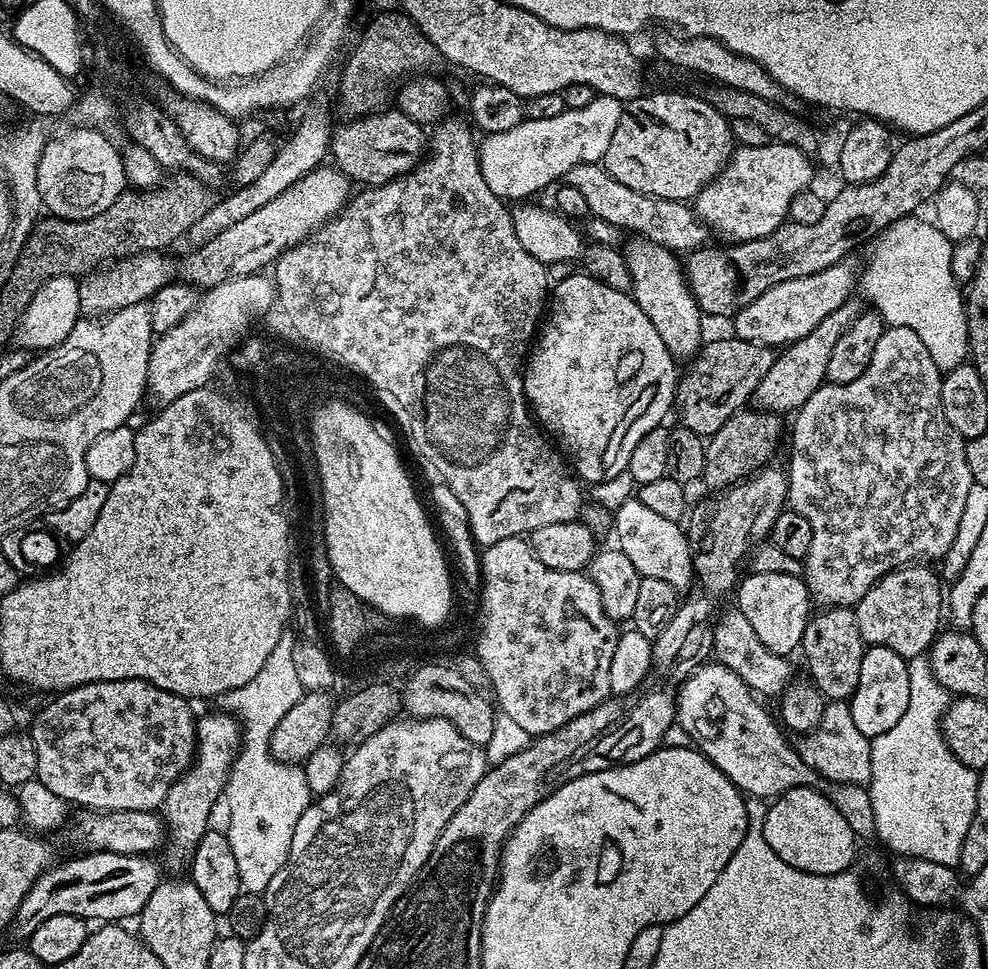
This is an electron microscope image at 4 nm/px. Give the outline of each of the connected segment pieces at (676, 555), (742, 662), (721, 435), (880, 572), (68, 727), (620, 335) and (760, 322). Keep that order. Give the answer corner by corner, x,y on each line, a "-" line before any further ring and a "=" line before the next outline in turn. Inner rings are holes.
638,498
623,501
614,511
610,528
616,531
615,543
620,552
630,558
634,570
646,578
658,578
661,582
670,582
678,590
684,590
694,584
692,570
692,546
688,542
687,531
677,521
661,518
654,510
642,506
=
733,607
732,612
722,616
712,629
712,650
715,659
739,676
754,693
761,697
779,697
784,688
794,679
791,664
793,661
782,654
774,654
774,650
766,650
766,645
758,639
758,633
751,628
746,614
742,614
740,607
=
741,410
735,412
712,436
707,437
705,450
705,468
702,484
708,490
723,490
739,484
745,476
751,476
757,470
765,467
768,460
776,452
780,444
780,435
785,435
786,424
775,412
759,410
=
906,326
885,327
882,338
878,340
878,346
874,346
874,358
870,366
854,382
845,384
824,383
821,388
814,390
810,398
795,413
793,424
790,424
790,436
792,432
792,461
786,464
788,474
788,498
787,507
791,511
802,514
810,522
810,530
814,530
814,542
810,542
810,554
806,557
803,579
808,586
808,595
816,600
824,608
842,608
855,606
859,600
870,590
876,581
881,580
887,572
893,572
895,568
902,568
905,564
917,562
940,562
950,550
955,535
958,534
958,524
961,521
962,510
965,509
966,498
972,487
972,475
970,466
966,466
966,441
963,436
946,422
946,414
942,410
942,373
934,364
930,353
926,350
926,342
918,338
914,330
=
99,680
83,684
77,688
69,688
67,692
61,692
36,716
36,721
32,724
30,735
34,742
34,750
38,750
38,770
36,779
41,784
48,787
58,796
67,801
69,805
81,804
84,810
99,810
101,813
111,813
118,811
153,811
159,809
164,803
166,794
175,780
179,780
194,763
194,753
196,752
196,722
197,717
192,716
192,708
187,699
170,690
162,690
145,680
=
579,275
564,276
557,284
555,281
554,287
551,289
550,311
547,313
546,323
539,329
524,366
524,399
528,401
531,415
539,421
543,431
548,434
556,432
555,439
558,444
558,439
560,439
561,445
559,444
559,447
566,453
575,475
585,485
593,486
626,472
630,462
630,454
634,454
634,446
638,446
638,442
642,442
642,438
646,438
646,434
650,434
650,430
661,427
665,423
664,419
667,418
668,412
670,416
676,402
678,361
670,354
670,350
666,350
666,342
662,342
662,334
658,334
658,330
654,330
650,318
646,318
646,314
642,314
642,310
628,292
614,290
590,275
=
841,262
818,274
790,278
770,286
766,294
758,294
750,306
736,313
735,339
765,346
787,346
805,338
831,311
838,309
853,295
857,276
857,269
852,269
848,262

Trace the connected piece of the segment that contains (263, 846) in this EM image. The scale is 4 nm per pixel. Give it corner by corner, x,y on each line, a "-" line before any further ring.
285,638
270,650
270,658
262,665
262,670
246,682
246,686
235,688
232,692
225,692
222,703
228,707
227,711
242,722
242,735
240,737
239,751
232,769
228,775
226,789
226,804
228,800
228,828
226,835
230,842
230,850
234,850
234,862
238,865
238,878
240,887
245,892
262,894
270,886
270,878
278,874
288,863
290,842
294,838
294,826
298,826
298,818
312,803
314,794
306,782
306,774
299,763
284,763
273,756
269,744
275,727
288,710
305,693
298,682
298,674
294,674
294,654
292,653
293,641

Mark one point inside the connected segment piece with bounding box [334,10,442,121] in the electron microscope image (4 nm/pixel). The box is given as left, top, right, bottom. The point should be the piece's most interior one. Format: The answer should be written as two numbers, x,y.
392,48

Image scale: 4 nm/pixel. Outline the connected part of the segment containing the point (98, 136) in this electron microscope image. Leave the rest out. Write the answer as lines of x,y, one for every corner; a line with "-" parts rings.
79,126
66,134
54,136
43,148
42,158
36,171
36,192
39,194
47,213
60,220
76,221
82,216
103,212
127,189
125,170
119,147
94,126

